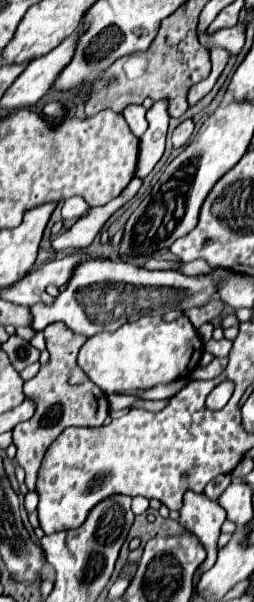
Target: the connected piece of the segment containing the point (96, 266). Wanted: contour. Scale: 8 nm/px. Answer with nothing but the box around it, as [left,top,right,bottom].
[30,261,230,337]

